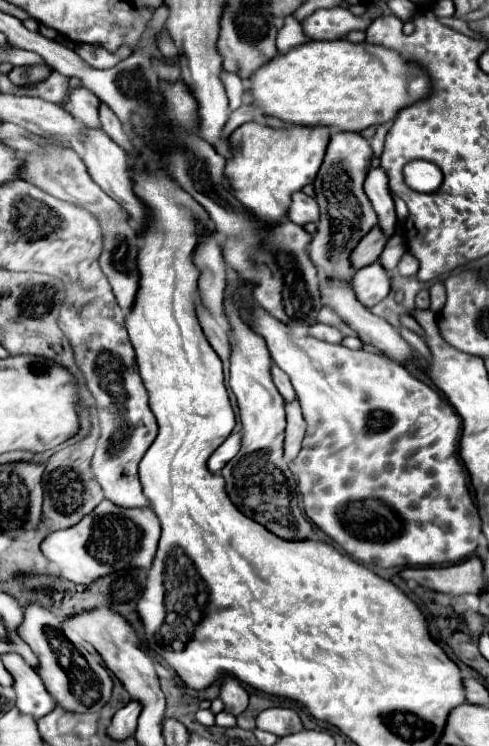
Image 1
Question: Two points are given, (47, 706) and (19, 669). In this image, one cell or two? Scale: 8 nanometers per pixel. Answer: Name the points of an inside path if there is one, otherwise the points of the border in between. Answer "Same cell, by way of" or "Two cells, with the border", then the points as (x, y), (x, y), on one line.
Same cell, by way of (38, 697)

